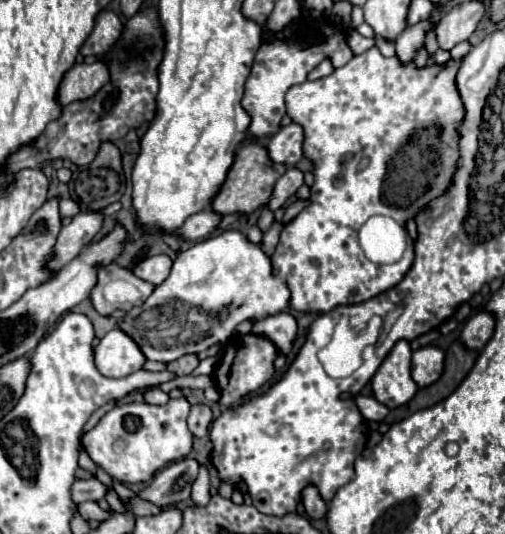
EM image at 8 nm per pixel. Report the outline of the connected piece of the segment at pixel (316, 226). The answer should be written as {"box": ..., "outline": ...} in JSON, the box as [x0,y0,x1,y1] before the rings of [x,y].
{"box":[271,45,463,313],"outline":[[[373,45],[331,75],[305,81],[287,91],[287,115],[305,129],[303,155],[315,163],[311,205],[283,227],[281,241],[271,257],[273,269],[287,279],[293,309],[327,313],[339,305],[363,303],[395,287],[409,271],[415,255],[413,240],[408,240],[398,262],[379,265],[359,251],[359,227],[375,215],[385,215],[405,225],[405,221],[415,215],[415,209],[421,209],[449,187],[451,173],[459,159],[457,125],[463,121],[463,103],[455,89],[457,69],[459,63],[455,61],[449,61],[447,67],[431,63],[425,69],[417,69],[415,63],[401,65],[397,57],[387,59]]]}

